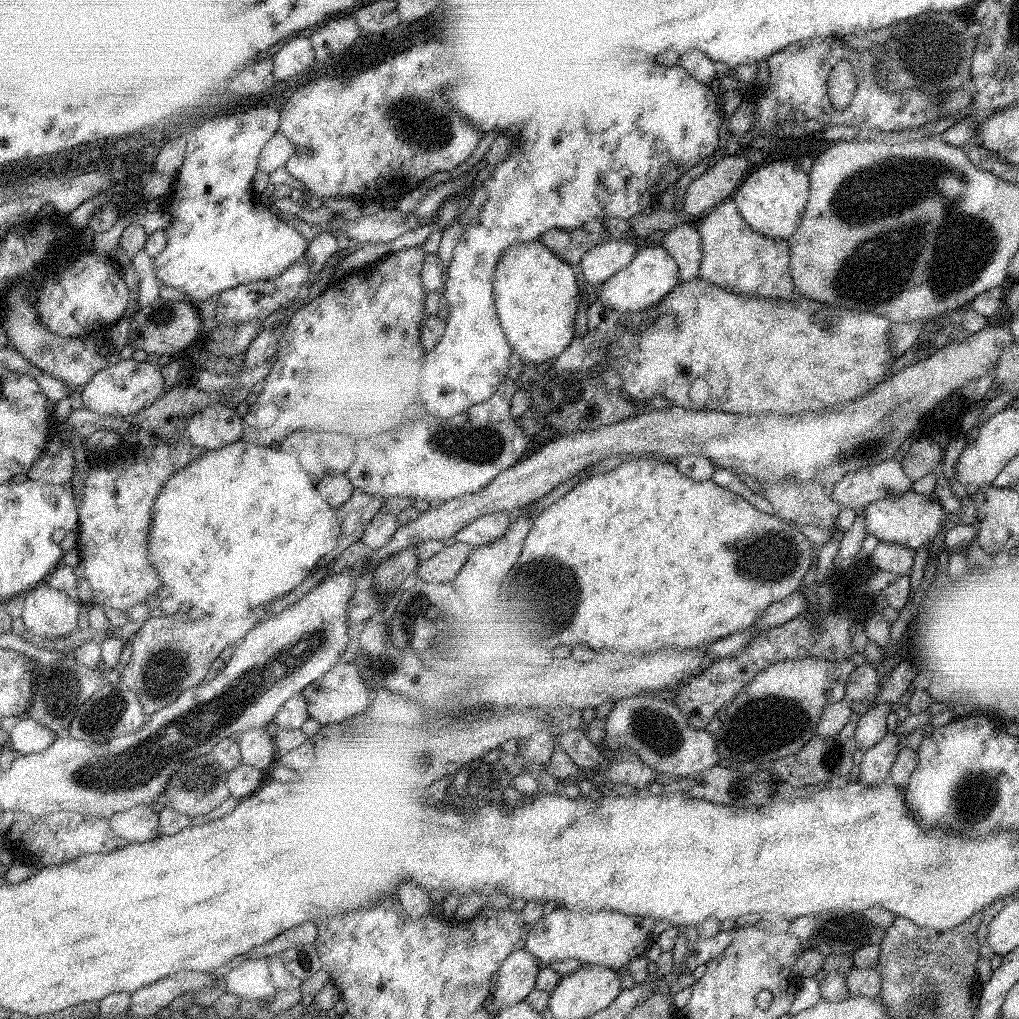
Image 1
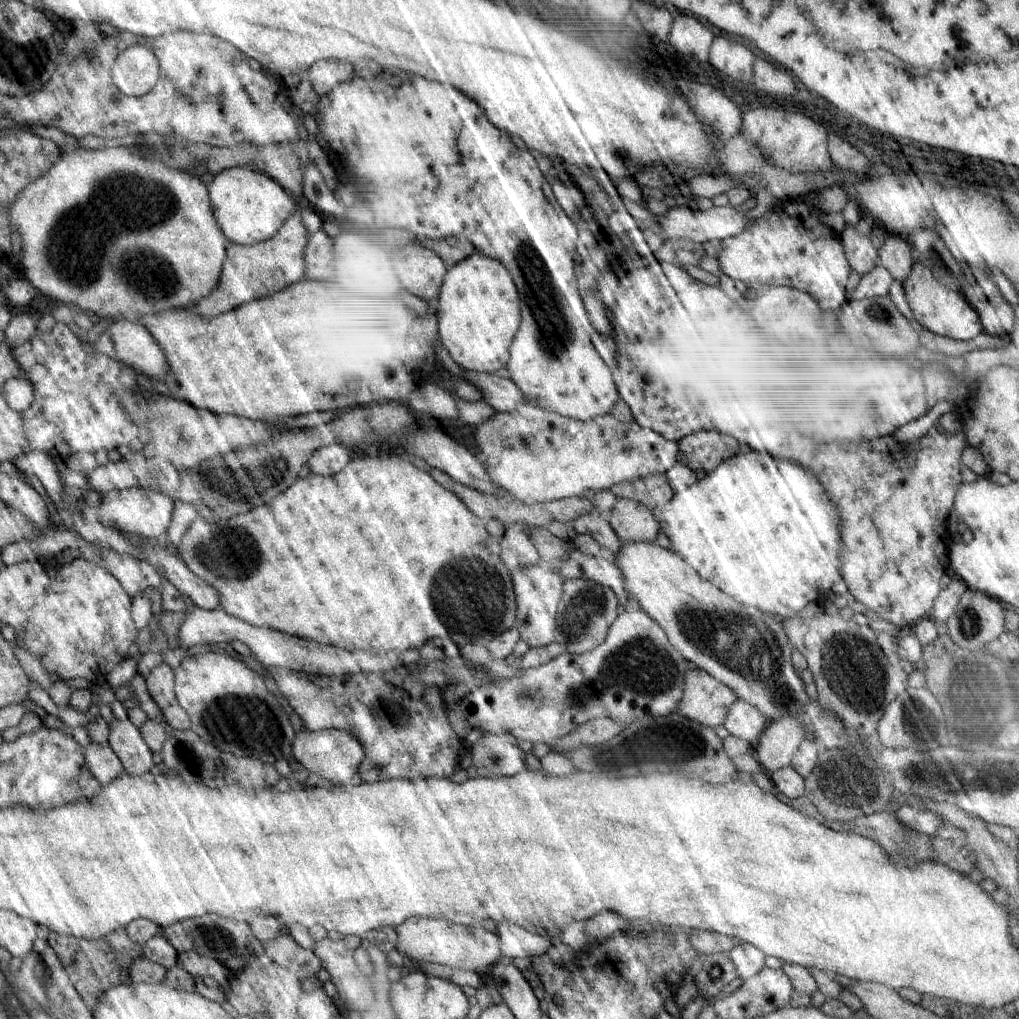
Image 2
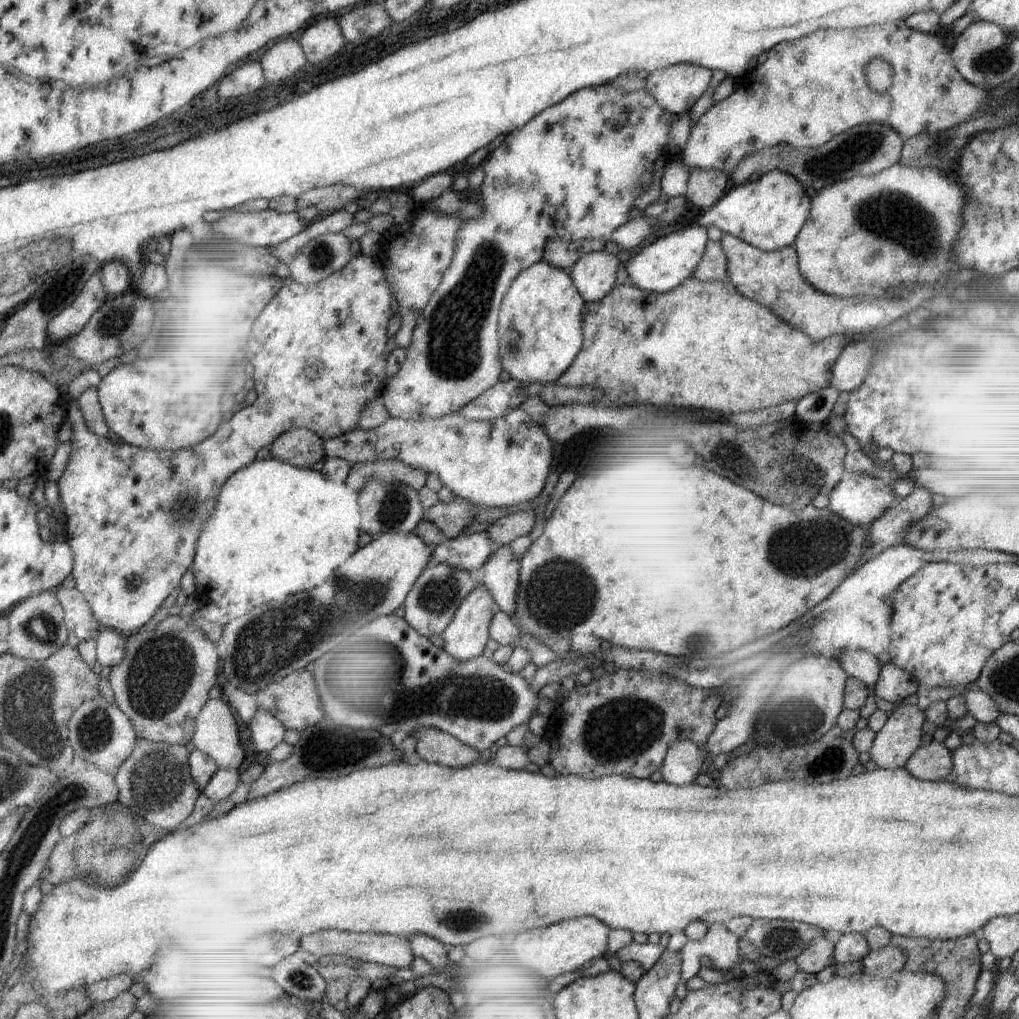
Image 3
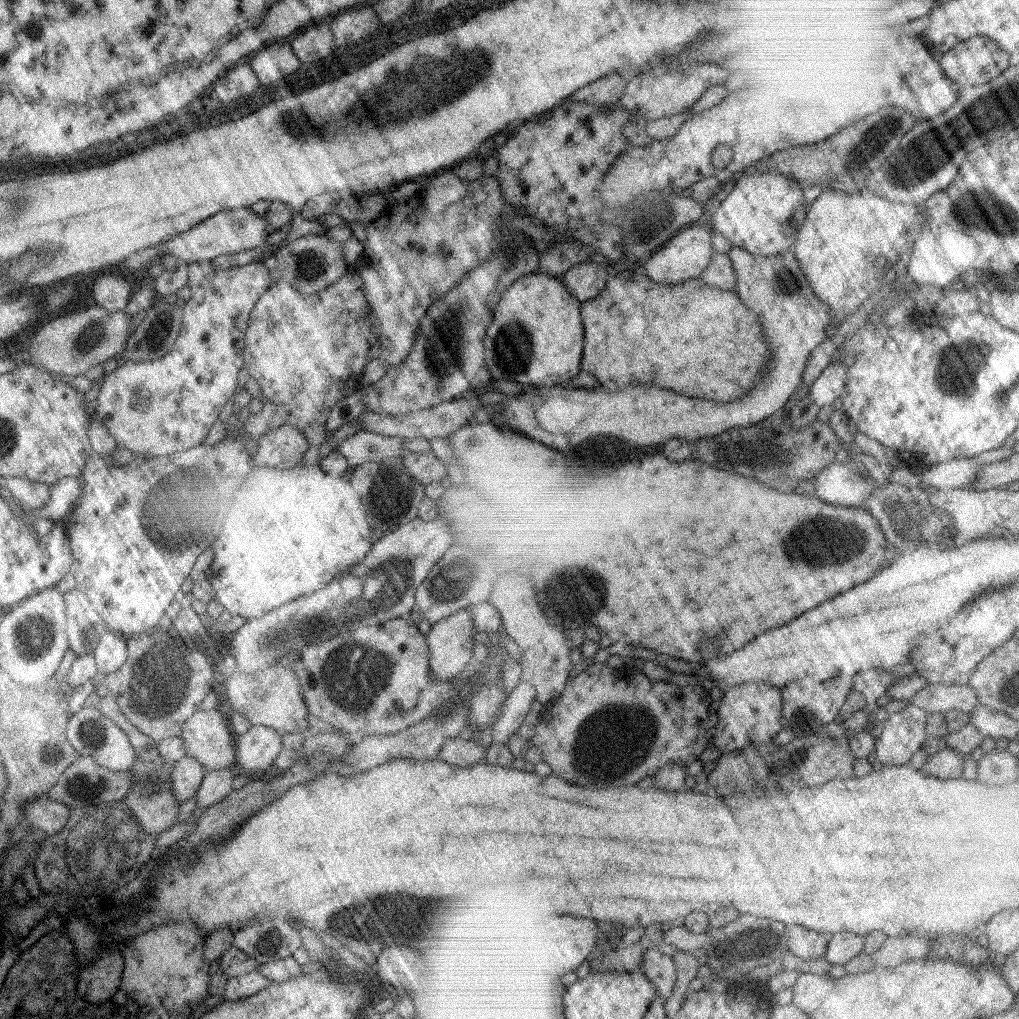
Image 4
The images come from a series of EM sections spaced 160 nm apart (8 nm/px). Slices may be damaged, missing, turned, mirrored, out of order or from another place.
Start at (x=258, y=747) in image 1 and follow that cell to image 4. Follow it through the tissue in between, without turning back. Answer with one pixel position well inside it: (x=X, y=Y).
(x=209, y=736)

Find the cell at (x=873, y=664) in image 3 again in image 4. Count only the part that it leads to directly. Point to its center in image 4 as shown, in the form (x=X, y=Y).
(x=871, y=684)

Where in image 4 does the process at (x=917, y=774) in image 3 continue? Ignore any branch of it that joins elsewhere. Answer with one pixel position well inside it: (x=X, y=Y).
(x=947, y=765)

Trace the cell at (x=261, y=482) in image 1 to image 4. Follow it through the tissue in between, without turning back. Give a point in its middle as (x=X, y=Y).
(x=290, y=532)

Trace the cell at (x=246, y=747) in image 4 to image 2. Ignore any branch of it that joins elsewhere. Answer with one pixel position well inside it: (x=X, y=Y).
(x=743, y=721)

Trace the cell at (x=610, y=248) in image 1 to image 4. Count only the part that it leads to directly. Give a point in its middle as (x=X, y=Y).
(x=584, y=281)

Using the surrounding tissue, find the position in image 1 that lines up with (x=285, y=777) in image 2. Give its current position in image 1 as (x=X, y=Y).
(x=733, y=777)

